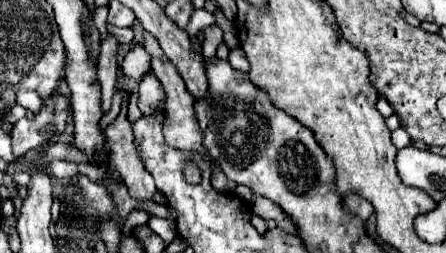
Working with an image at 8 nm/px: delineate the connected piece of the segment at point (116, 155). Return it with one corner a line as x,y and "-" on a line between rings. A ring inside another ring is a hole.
130,92
128,98
122,102
122,110
116,116
116,120
106,126
106,138
110,144
110,170
122,176
130,196
152,198
156,186
152,176
136,156
134,132
132,124
128,122
128,102
130,102

